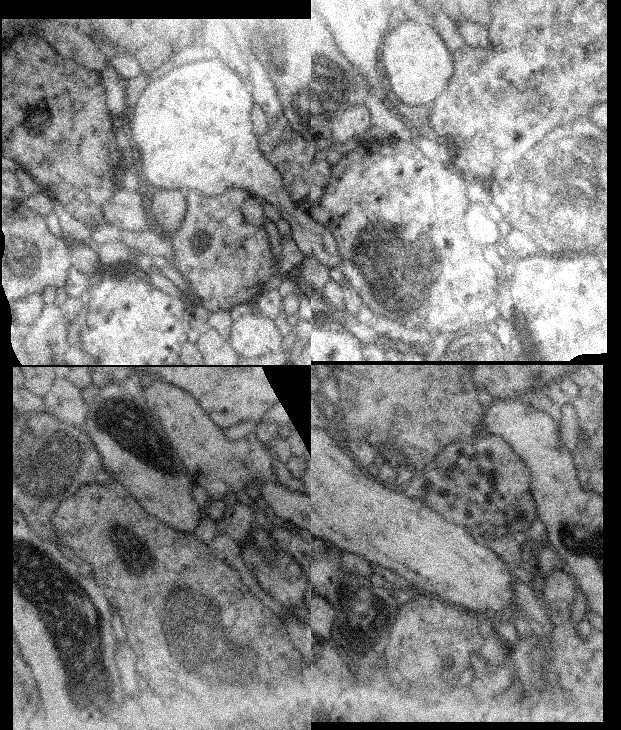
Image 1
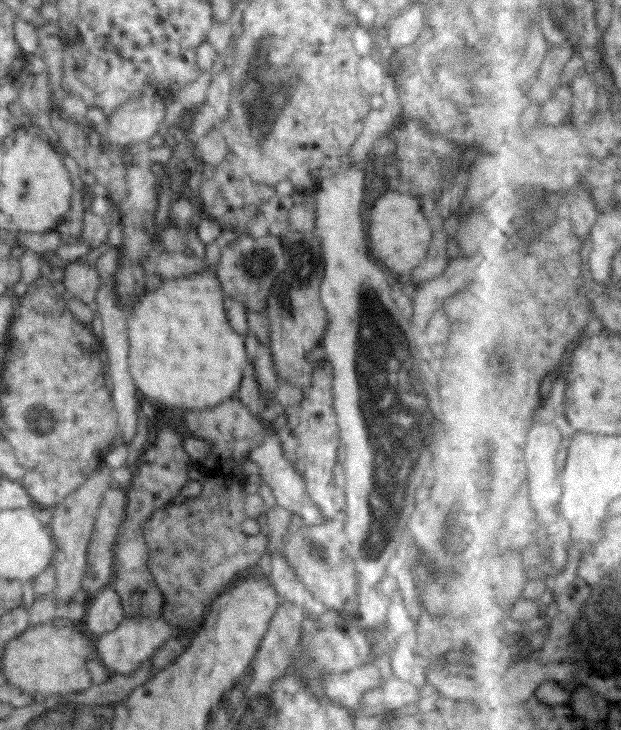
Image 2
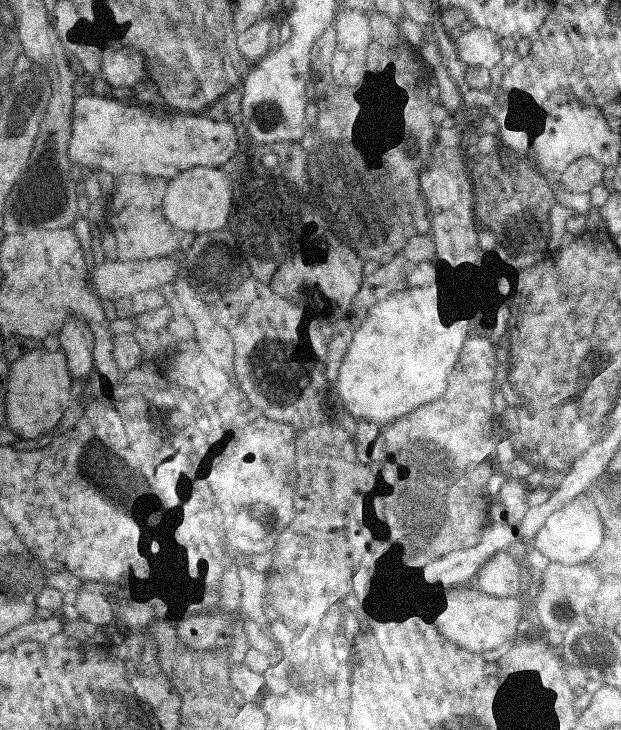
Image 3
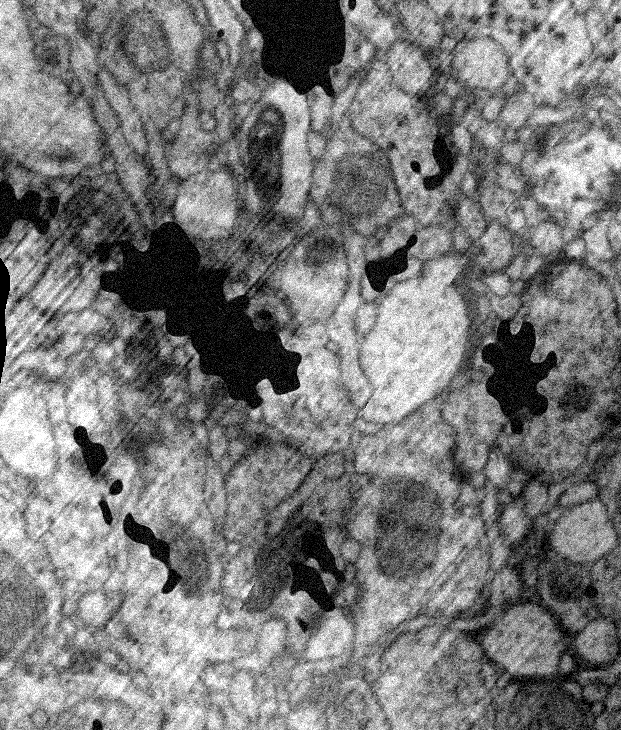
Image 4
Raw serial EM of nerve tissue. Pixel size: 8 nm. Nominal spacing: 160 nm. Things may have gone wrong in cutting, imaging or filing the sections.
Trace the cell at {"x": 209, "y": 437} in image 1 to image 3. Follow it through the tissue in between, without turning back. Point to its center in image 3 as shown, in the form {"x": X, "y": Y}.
{"x": 37, "y": 386}

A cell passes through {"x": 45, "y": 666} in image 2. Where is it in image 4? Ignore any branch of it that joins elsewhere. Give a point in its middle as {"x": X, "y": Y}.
{"x": 525, "y": 640}

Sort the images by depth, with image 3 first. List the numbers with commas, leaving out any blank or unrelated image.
3, 4, 2, 1

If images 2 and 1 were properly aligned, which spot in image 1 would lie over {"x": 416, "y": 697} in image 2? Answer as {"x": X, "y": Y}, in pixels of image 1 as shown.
{"x": 556, "y": 404}

